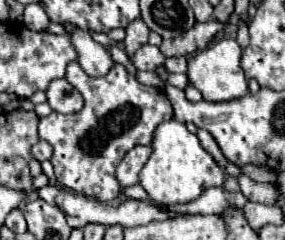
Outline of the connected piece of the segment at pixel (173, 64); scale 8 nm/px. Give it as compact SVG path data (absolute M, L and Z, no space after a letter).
M178 56L178 58L166 58L164 68L166 68L168 72L186 72L188 62L186 62L184 56Z

